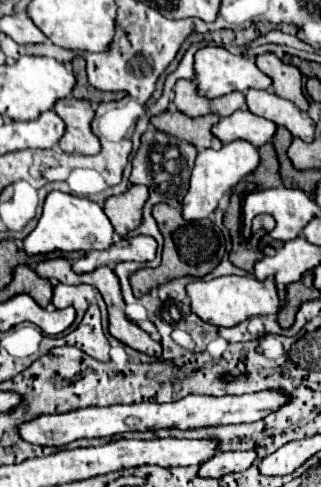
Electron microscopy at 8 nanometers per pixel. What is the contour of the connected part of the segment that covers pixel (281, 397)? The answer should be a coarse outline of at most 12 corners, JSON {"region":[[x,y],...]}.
{"region":[[281,390],[177,402],[87,406],[17,426],[65,446],[131,430],[257,422],[289,404]]}

